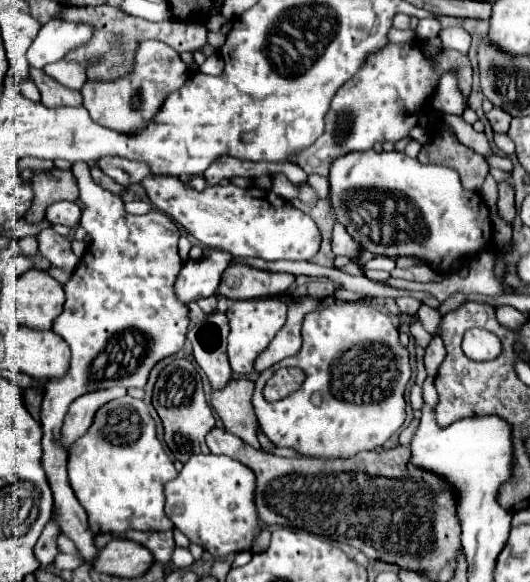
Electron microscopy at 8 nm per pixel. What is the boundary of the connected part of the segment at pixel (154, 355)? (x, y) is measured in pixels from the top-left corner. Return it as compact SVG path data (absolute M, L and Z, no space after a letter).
M82 161L72 165L72 173L78 179L80 201L86 207L82 211L80 227L90 235L90 245L74 269L72 279L64 285L64 311L52 327L52 331L70 345L72 361L66 377L44 383L40 419L44 431L42 469L54 493L54 521L58 521L60 533L68 535L90 563L98 553L94 547L94 533L88 529L86 511L70 489L66 473L68 451L62 449L62 443L58 441L58 437L62 437L68 405L76 397L96 389L116 385L126 389L144 387L150 369L184 345L190 319L188 305L180 303L172 291L176 275L184 263L178 255L180 229L176 223L158 209L152 209L146 215L126 213L122 199L96 185L88 165Z

